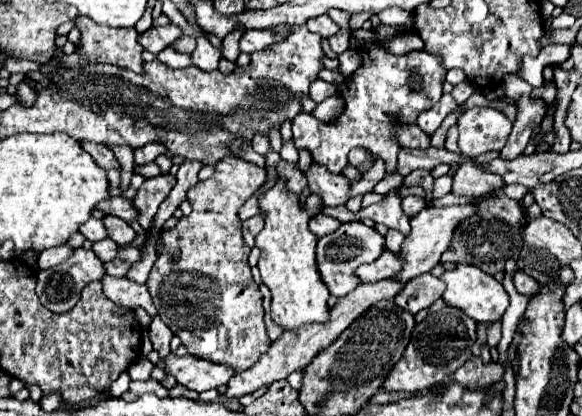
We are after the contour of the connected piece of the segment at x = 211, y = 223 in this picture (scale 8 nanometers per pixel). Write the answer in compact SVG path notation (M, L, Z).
M225 157L225 161L219 161L211 179L199 181L193 189L187 191L187 199L191 201L193 211L191 215L181 217L175 227L163 233L163 253L155 261L147 279L151 299L161 319L181 339L187 351L199 359L229 365L235 373L241 373L257 363L271 345L263 321L261 291L251 277L251 267L247 261L251 249L243 241L243 221L237 215L237 211L257 191L265 177L267 175L263 167L241 161L239 157Z

